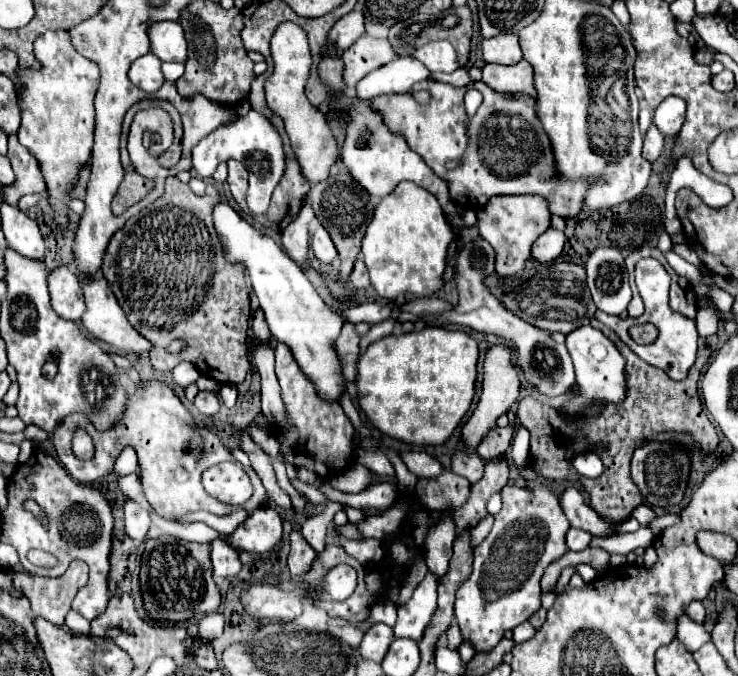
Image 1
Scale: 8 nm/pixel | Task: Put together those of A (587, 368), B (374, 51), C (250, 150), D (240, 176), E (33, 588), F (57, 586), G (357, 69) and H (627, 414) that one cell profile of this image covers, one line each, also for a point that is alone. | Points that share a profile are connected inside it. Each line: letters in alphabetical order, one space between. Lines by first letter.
A
B G
C
D
E F
H

